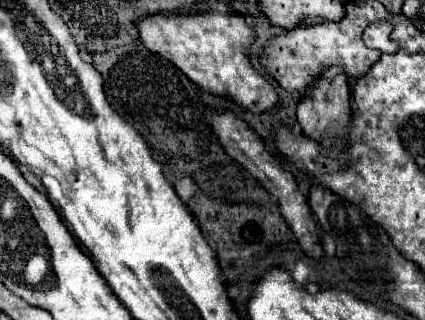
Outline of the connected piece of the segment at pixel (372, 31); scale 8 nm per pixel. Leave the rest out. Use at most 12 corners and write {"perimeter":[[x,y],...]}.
{"perimeter":[[390,20],[372,22],[364,44],[382,54],[394,54],[400,44],[390,38]]}

